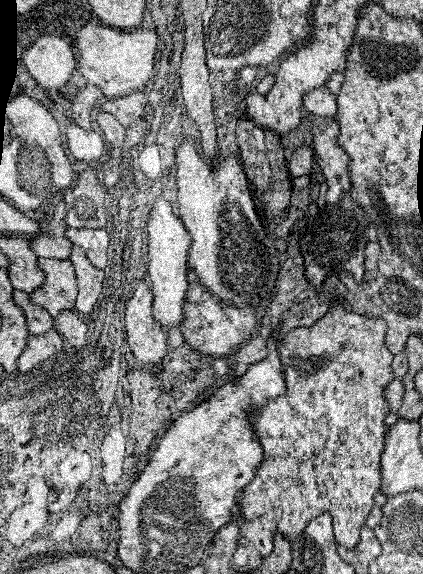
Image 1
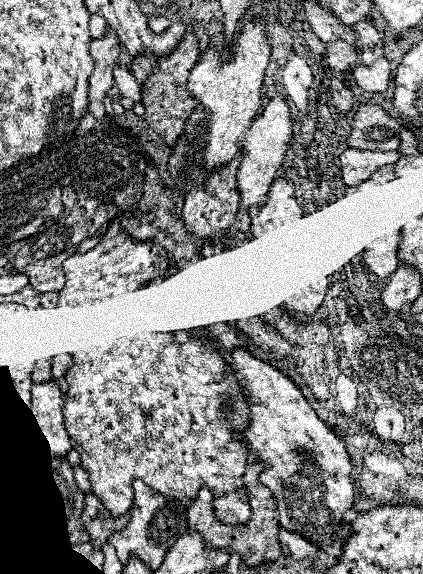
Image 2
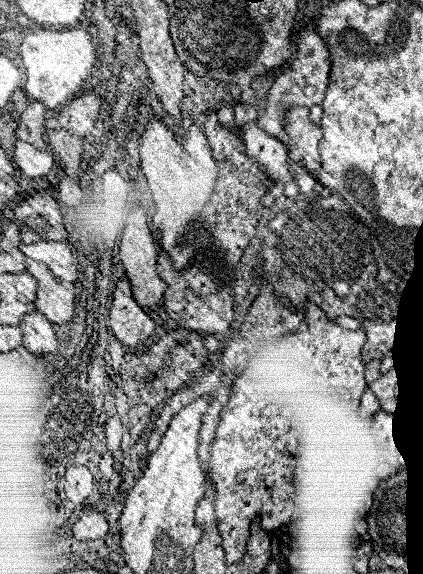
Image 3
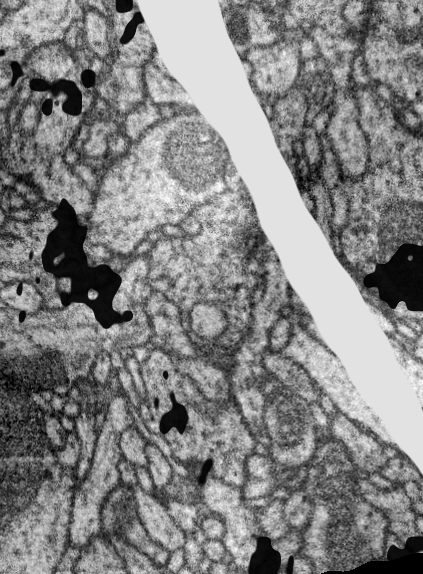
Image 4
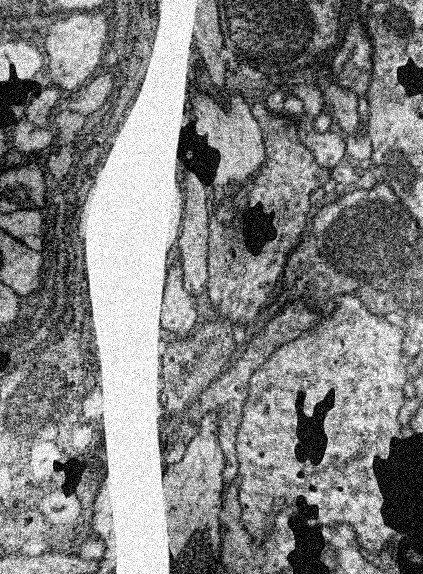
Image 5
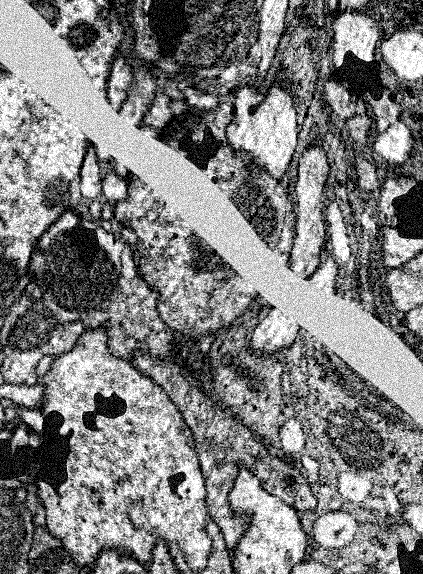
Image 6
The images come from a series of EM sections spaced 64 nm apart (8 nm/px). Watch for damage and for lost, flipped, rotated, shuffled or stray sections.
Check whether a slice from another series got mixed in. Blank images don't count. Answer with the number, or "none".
4

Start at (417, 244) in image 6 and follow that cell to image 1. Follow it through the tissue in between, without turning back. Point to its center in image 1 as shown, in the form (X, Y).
(96, 244)

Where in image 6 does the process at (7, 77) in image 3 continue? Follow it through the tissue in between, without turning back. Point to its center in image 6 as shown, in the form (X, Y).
(409, 55)

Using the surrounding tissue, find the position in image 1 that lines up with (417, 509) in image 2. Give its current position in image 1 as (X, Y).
(52, 555)

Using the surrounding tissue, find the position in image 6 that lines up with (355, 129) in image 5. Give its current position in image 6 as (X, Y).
(94, 168)

